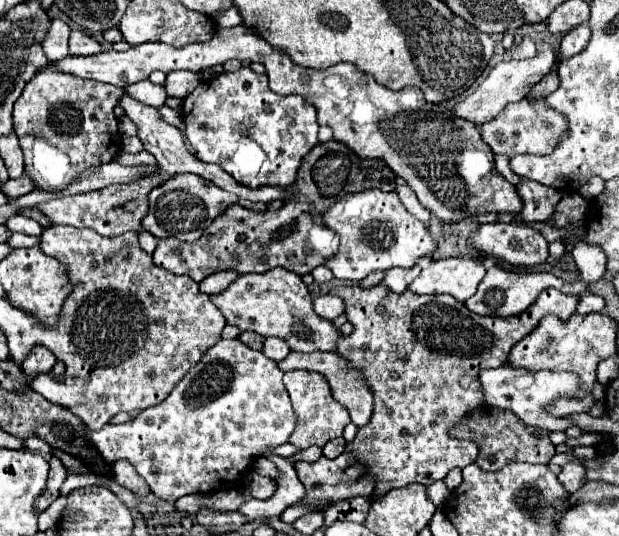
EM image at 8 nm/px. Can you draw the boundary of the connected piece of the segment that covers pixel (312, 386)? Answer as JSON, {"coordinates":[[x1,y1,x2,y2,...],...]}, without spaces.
{"coordinates":[[291,370,291,372,285,372,283,382,285,382,285,388,291,396,295,414,299,418,299,424,297,424,295,432,291,434,289,442,293,442,299,450,305,450,311,444,325,446,331,438,337,438,343,434,343,428,349,422,349,412,345,408,341,408,339,402,333,400,329,384,323,380,323,376,319,372]]}

